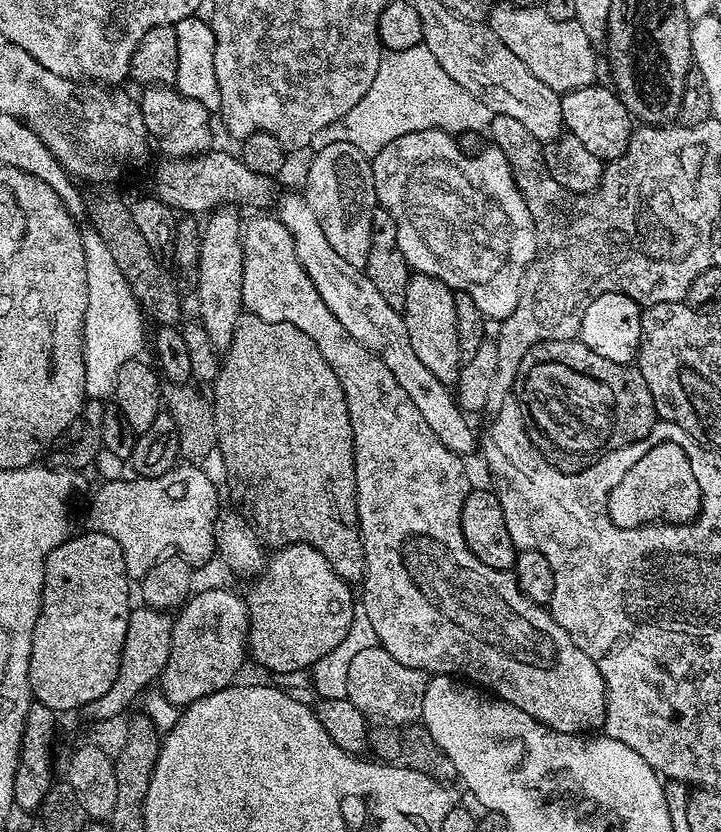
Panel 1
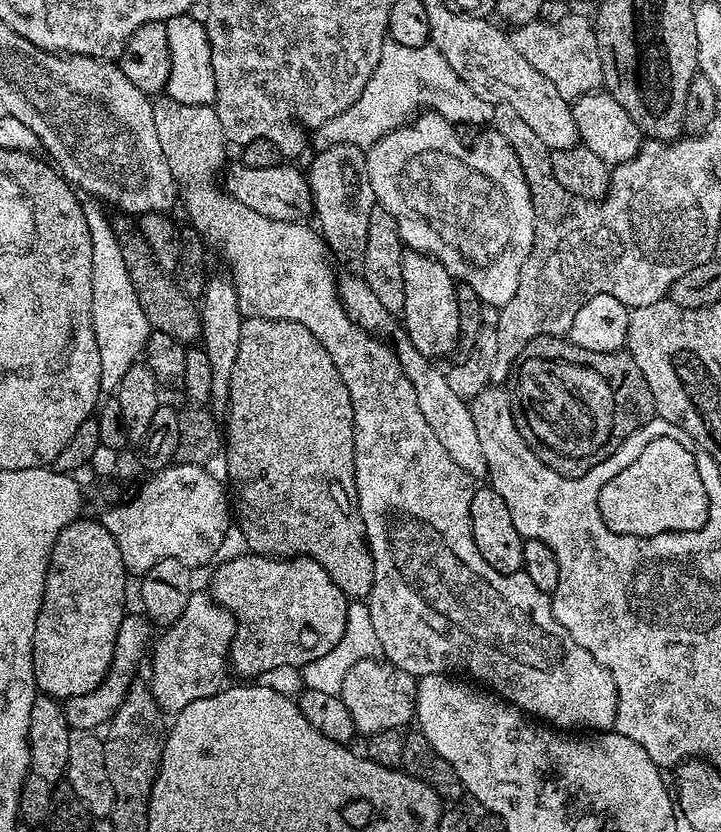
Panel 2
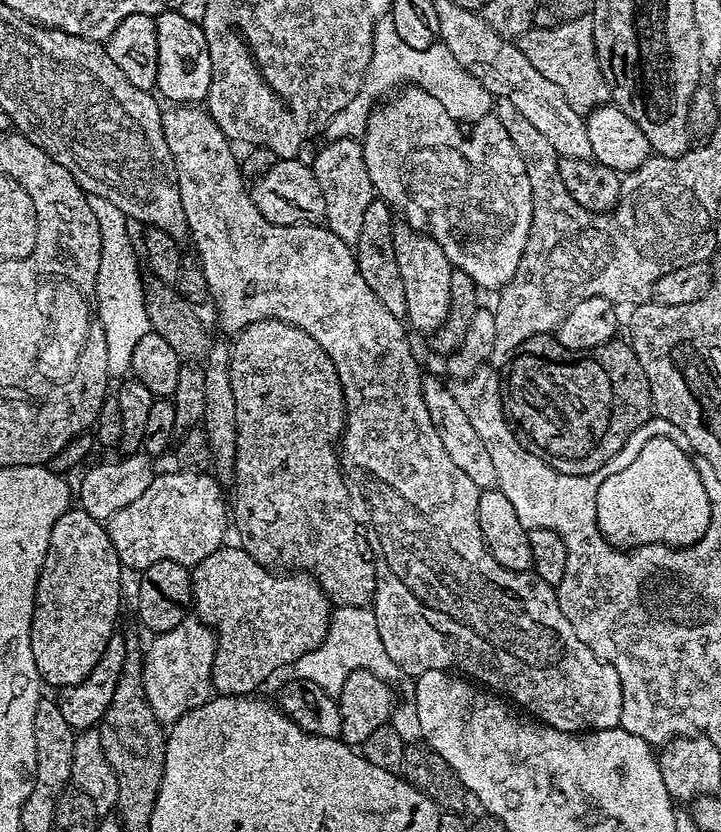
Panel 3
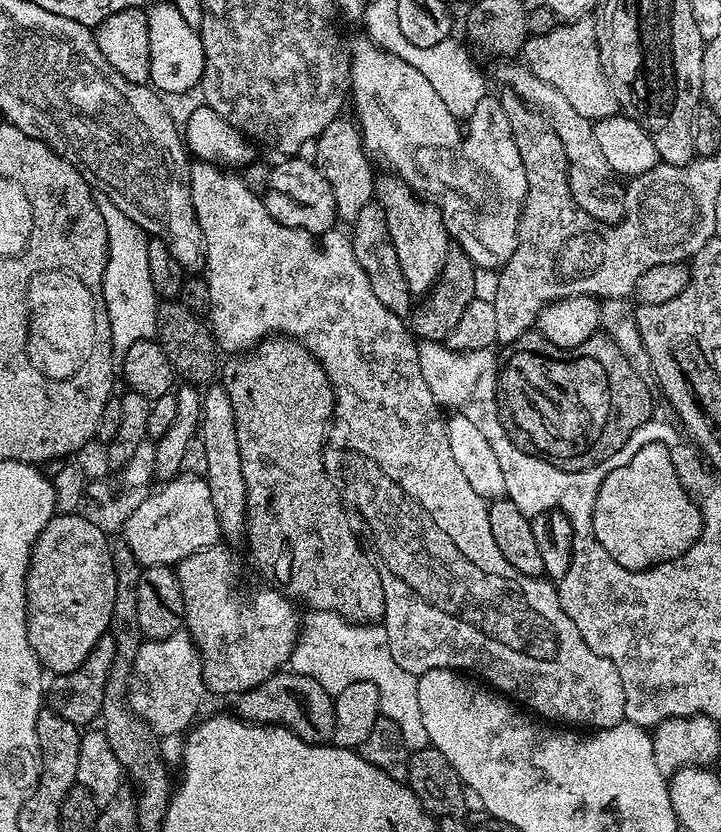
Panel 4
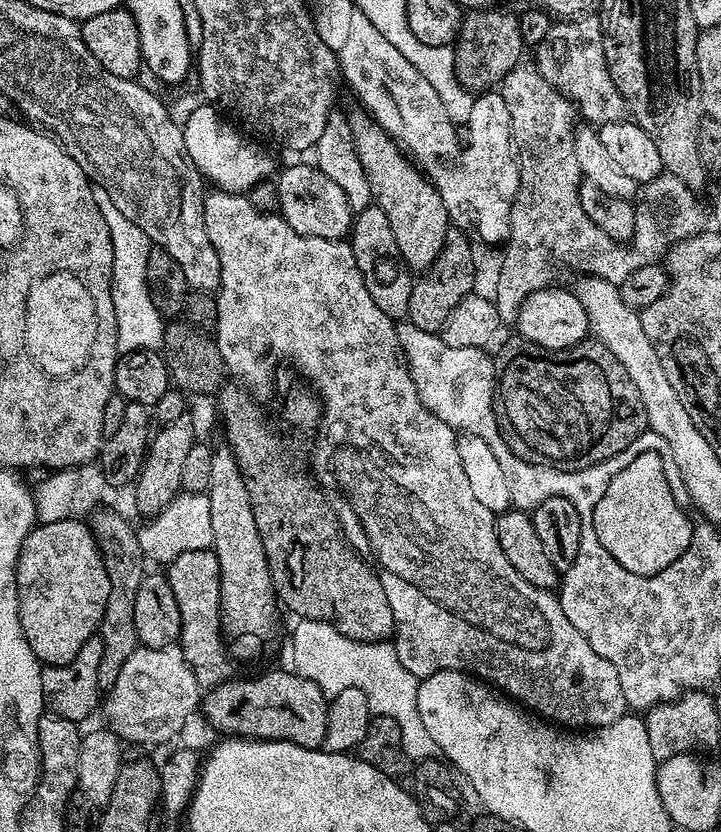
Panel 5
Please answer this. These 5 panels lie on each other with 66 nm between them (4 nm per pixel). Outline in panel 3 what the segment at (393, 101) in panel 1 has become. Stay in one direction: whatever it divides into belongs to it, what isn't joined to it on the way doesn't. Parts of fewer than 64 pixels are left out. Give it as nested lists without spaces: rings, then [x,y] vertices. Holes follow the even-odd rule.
[[[386,15],[383,19],[384,24],[377,22],[380,28],[374,28],[372,58],[367,74],[363,76],[362,86],[351,102],[347,103],[342,110],[338,110],[327,124],[324,134],[328,140],[361,139],[373,106],[384,98],[382,97],[384,94],[389,95],[403,86],[418,87],[432,94],[434,98],[438,98],[438,102],[445,107],[446,112],[459,122],[468,120],[467,122],[473,124],[493,111],[494,97],[472,74],[459,65],[458,58],[454,57],[449,47],[437,42],[430,45],[426,51],[415,50],[403,42],[398,34],[392,36],[394,22],[388,24],[391,15]],[[452,88],[456,88],[456,92],[452,92]],[[452,96],[456,96],[460,104],[452,104]]]

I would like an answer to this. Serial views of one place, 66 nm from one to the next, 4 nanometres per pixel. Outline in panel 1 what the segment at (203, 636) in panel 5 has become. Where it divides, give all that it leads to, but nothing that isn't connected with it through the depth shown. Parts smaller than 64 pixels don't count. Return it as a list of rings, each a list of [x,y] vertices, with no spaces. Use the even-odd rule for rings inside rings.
[[[288,544],[267,561],[259,576],[251,581],[252,589],[246,592],[250,623],[248,642],[250,656],[272,672],[300,672],[311,669],[318,658],[326,658],[350,630],[350,622],[358,610],[358,600],[352,597],[353,585],[343,580],[337,572],[309,544]]]

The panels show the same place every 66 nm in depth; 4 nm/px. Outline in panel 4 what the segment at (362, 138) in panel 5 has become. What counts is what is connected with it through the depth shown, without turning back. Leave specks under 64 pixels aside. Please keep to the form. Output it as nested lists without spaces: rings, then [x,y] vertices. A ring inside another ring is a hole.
[[[383,175],[375,177],[374,200],[382,206],[386,214],[386,226],[390,226],[390,242],[394,242],[394,250],[398,253],[398,262],[402,266],[402,275],[406,278],[406,286],[413,297],[420,298],[431,292],[446,262],[450,237],[444,226],[444,215],[435,203],[421,198],[400,177]]]

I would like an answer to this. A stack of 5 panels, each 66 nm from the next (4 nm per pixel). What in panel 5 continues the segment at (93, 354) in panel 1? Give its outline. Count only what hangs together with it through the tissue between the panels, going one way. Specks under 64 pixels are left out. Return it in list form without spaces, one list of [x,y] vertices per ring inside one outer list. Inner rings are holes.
[[[94,187],[94,202],[98,202],[98,210],[102,210],[102,218],[106,218],[106,226],[110,226],[110,242],[114,246],[114,262],[112,263],[112,297],[114,298],[114,318],[118,334],[117,353],[150,350],[155,352],[164,347],[165,317],[150,302],[150,290],[146,286],[146,258],[150,241],[148,235],[114,202],[110,202],[110,194]]]

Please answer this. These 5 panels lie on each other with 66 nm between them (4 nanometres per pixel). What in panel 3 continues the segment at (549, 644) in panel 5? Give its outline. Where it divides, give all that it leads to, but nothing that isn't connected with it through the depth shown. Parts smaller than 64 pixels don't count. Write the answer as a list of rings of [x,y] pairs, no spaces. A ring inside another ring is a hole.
[[[191,104],[165,107],[163,114],[162,130],[166,134],[166,146],[170,146],[170,154],[174,158],[176,185],[182,194],[182,210],[186,210],[188,236],[196,247],[197,254],[200,255],[198,263],[200,269],[206,274],[206,286],[211,303],[216,303],[216,308],[220,311],[221,326],[229,334],[235,334],[246,326],[263,320],[290,322],[306,330],[306,334],[310,334],[310,338],[314,338],[314,342],[318,342],[318,346],[322,346],[322,350],[330,354],[330,362],[334,362],[334,370],[338,370],[338,378],[342,382],[344,391],[346,413],[344,434],[338,445],[340,473],[344,475],[346,482],[348,503],[352,505],[352,516],[362,529],[370,552],[372,547],[371,555],[376,565],[374,611],[378,622],[378,638],[382,638],[382,646],[386,646],[386,654],[390,654],[390,662],[394,662],[394,666],[398,666],[401,673],[408,678],[419,678],[422,674],[426,674],[426,670],[463,674],[475,681],[477,685],[507,698],[517,709],[523,710],[527,715],[539,720],[541,724],[549,724],[552,728],[563,732],[579,734],[619,728],[622,718],[622,682],[618,678],[618,670],[614,670],[614,666],[610,666],[605,660],[599,660],[594,650],[590,650],[590,646],[586,646],[586,642],[582,642],[582,638],[574,634],[574,626],[568,621],[566,614],[562,614],[562,606],[558,606],[553,585],[542,582],[542,578],[538,578],[532,572],[515,572],[498,566],[498,562],[494,562],[490,550],[484,545],[482,530],[478,526],[478,498],[482,490],[474,486],[474,482],[470,482],[468,475],[452,461],[450,454],[446,454],[446,446],[442,446],[442,438],[438,438],[438,430],[434,430],[434,422],[430,422],[430,410],[426,410],[426,400],[423,398],[424,376],[416,365],[412,344],[404,333],[405,321],[399,316],[390,314],[390,310],[386,310],[386,306],[378,302],[374,290],[366,286],[366,278],[362,278],[356,265],[353,245],[342,242],[338,234],[334,234],[328,227],[321,226],[319,223],[274,225],[273,222],[268,222],[251,200],[246,179],[240,172],[240,160],[232,153],[233,145],[226,138],[226,134],[222,134],[218,122],[214,122],[211,114],[203,107]]]

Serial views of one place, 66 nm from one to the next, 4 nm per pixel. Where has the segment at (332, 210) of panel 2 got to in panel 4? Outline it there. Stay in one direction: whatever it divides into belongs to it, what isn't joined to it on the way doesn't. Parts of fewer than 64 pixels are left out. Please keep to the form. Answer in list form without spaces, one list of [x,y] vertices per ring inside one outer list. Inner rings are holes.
[[[338,118],[322,130],[316,142],[318,144],[318,160],[316,167],[325,176],[334,194],[337,204],[337,217],[341,221],[351,222],[358,218],[362,206],[373,203],[374,200],[374,169],[373,161],[364,148],[364,138],[359,127],[345,118]]]

